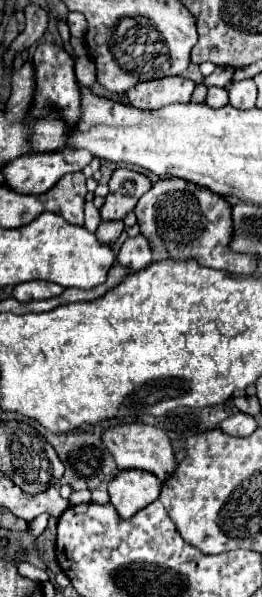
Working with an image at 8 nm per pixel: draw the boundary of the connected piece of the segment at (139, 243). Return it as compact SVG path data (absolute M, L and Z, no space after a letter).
M142 234L136 236L136 238L128 238L122 244L116 260L118 260L118 264L132 268L132 270L146 268L152 262L152 250L150 250L148 240Z

